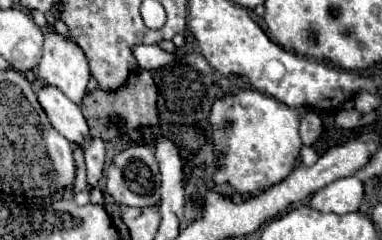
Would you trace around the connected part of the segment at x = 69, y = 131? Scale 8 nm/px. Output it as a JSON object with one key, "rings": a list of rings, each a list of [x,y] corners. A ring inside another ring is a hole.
{"rings":[[[45,85],[37,91],[37,99],[43,111],[47,113],[49,123],[63,137],[67,137],[71,143],[77,143],[77,145],[83,145],[89,139],[89,127],[79,105],[67,99],[59,89]]]}

